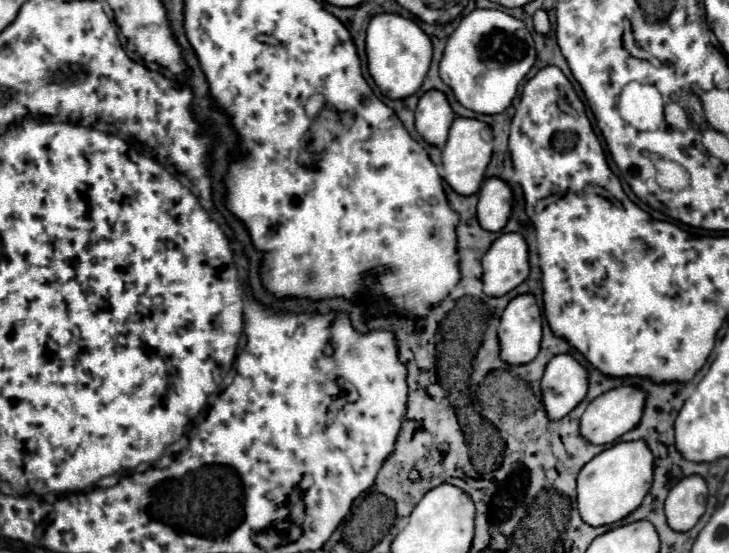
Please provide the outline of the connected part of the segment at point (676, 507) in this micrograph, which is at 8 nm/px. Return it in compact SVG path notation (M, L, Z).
M697 474L681 478L669 490L665 504L665 516L671 528L675 528L677 532L691 530L705 512L705 500L707 500L705 478Z

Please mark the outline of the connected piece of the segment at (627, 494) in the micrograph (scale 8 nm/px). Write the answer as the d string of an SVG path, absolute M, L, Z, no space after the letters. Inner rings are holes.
M645 440L617 442L597 454L583 466L577 476L577 504L579 514L589 526L613 524L641 506L653 482L653 452Z

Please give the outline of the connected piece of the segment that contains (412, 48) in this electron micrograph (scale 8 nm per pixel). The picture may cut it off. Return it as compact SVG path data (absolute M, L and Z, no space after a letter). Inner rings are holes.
M377 14L371 18L367 28L369 74L385 96L397 100L415 94L423 84L423 78L431 66L431 58L433 44L413 20L399 14Z

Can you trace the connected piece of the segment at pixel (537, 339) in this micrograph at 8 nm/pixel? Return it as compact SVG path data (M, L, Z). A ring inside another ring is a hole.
M515 296L505 308L497 332L503 360L509 364L531 362L541 346L541 310L535 296Z

